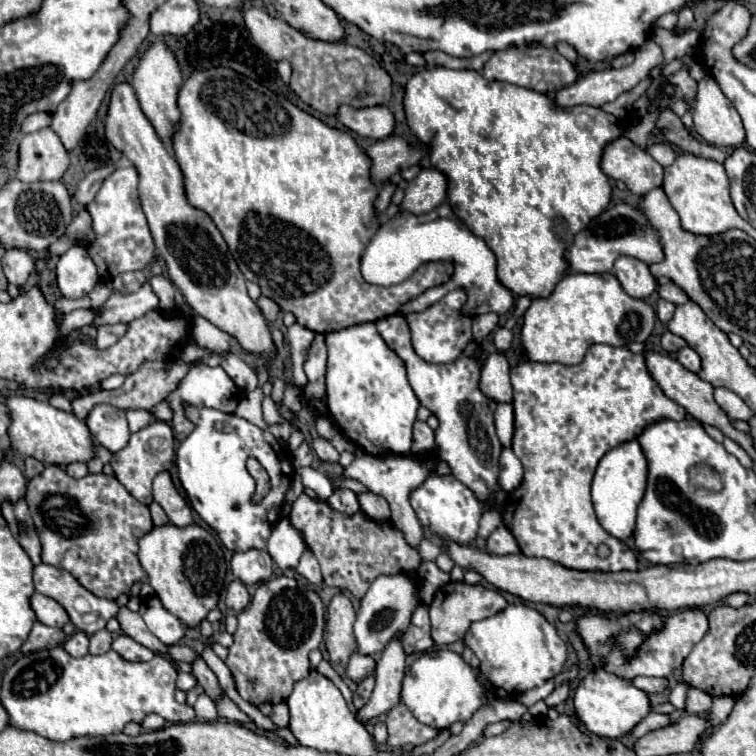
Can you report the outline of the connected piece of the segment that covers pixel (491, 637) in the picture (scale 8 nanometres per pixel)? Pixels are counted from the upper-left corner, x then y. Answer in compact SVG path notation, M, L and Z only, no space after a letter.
M509 604L495 616L473 622L465 634L465 646L479 658L481 674L493 686L503 688L511 696L543 686L563 670L567 660L567 644L559 638L555 626L549 624L535 608L525 604Z

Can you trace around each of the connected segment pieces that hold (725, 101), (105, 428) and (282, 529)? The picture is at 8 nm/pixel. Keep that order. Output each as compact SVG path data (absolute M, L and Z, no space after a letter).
M711 74L697 82L693 122L697 134L713 146L741 146L745 142L741 116Z
M97 404L85 420L93 438L99 440L109 452L119 452L129 442L129 428L125 410L113 408L109 404Z
M287 518L279 520L273 526L273 532L271 532L269 544L267 544L267 552L271 554L273 562L281 570L291 570L299 564L299 558L305 552L305 542Z

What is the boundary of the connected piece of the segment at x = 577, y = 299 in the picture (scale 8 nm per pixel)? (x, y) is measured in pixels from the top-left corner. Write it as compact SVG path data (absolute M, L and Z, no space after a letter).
M567 272L559 282L557 286L553 288L553 292L547 296L547 298L535 298L531 302L531 306L527 308L525 312L525 324L523 324L523 330L521 330L521 344L527 352L527 358L533 360L533 362L559 362L559 364L565 364L565 366L571 366L571 364L579 364L587 352L587 348L591 344L609 344L609 346L629 346L631 342L645 342L651 332L653 332L653 326L655 326L655 310L651 304L647 304L645 300L639 300L639 298L633 298L629 296L623 288L621 288L621 282L611 274L611 272L605 272L605 274L579 274L579 272Z

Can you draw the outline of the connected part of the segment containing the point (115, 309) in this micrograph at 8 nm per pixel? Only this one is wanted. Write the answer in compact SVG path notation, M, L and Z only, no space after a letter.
M145 282L139 292L133 292L133 294L127 294L127 296L113 292L111 298L101 308L95 308L99 318L95 320L93 326L131 322L131 320L145 316L145 312L157 310L157 306L159 306L159 298L153 292L151 284Z

